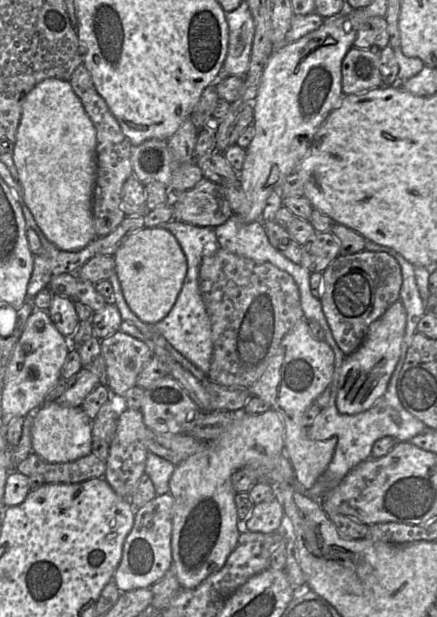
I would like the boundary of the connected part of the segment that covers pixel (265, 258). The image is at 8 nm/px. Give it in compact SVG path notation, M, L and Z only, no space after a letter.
M234 214L222 225L215 228L216 237L220 247L228 252L252 259L258 263L270 263L281 270L286 271L295 280L300 294L301 306L304 312L304 318L307 321L316 321L325 332L325 341L330 345L332 350L335 350L336 341L332 335L332 331L322 309L321 300L314 297L310 288L311 272L300 264L293 263L281 252L275 249L265 232L263 222L260 220L246 223L237 214Z

